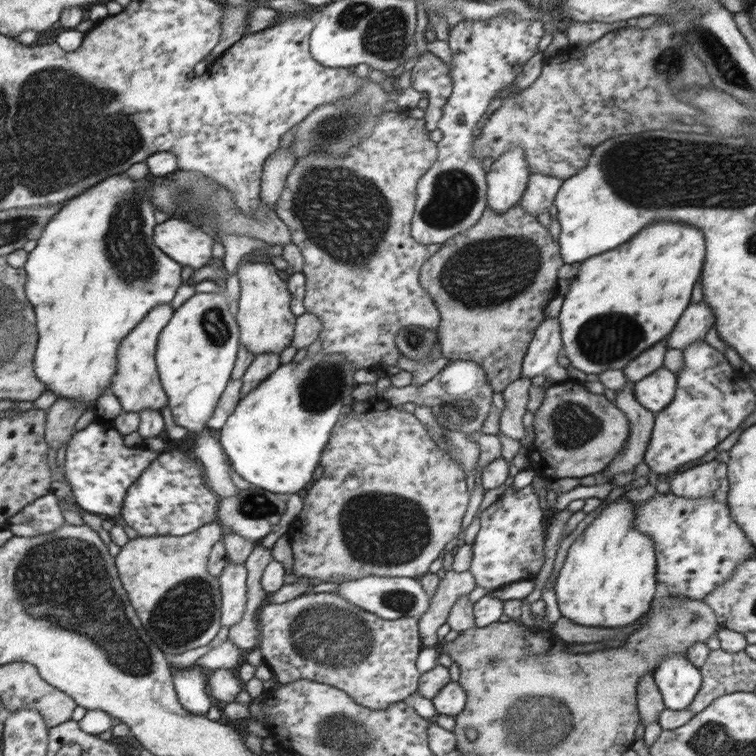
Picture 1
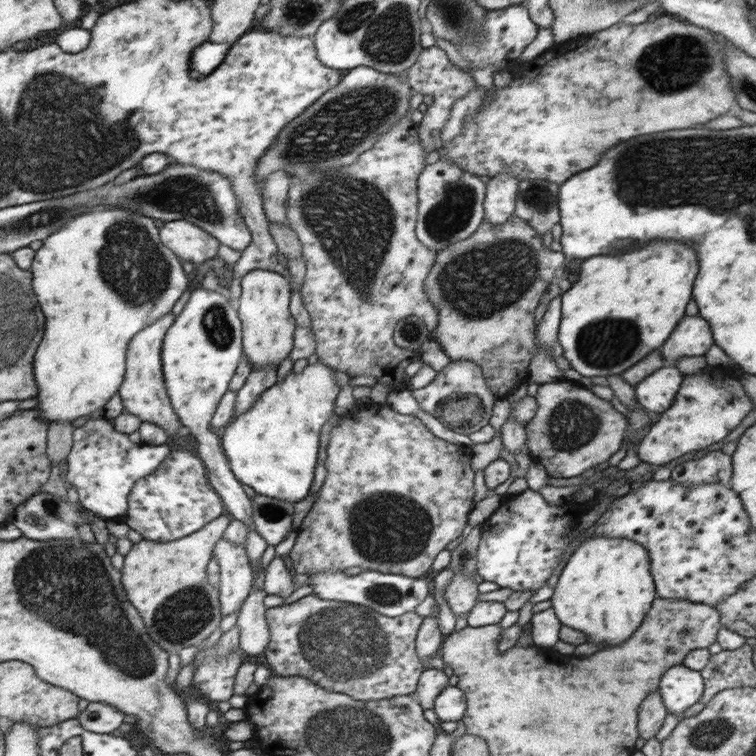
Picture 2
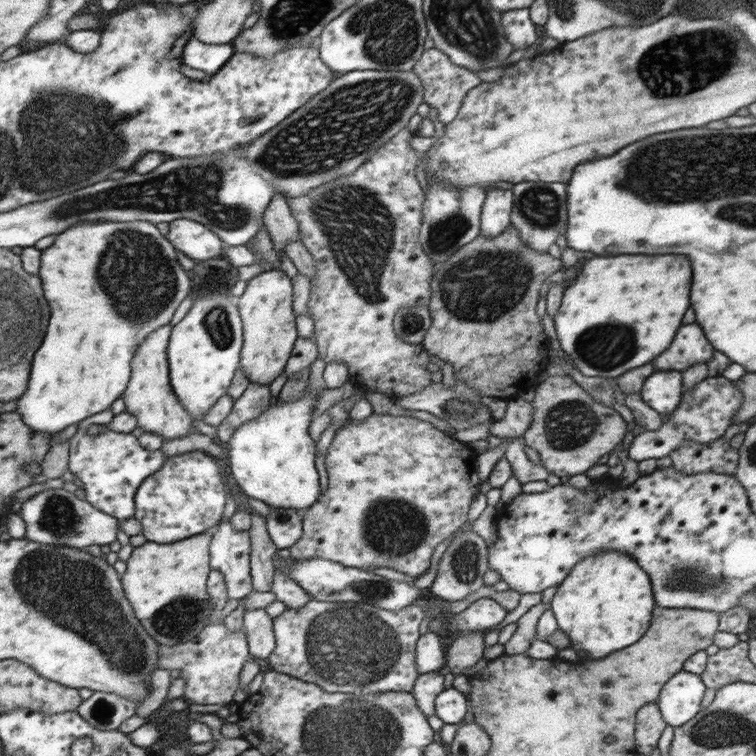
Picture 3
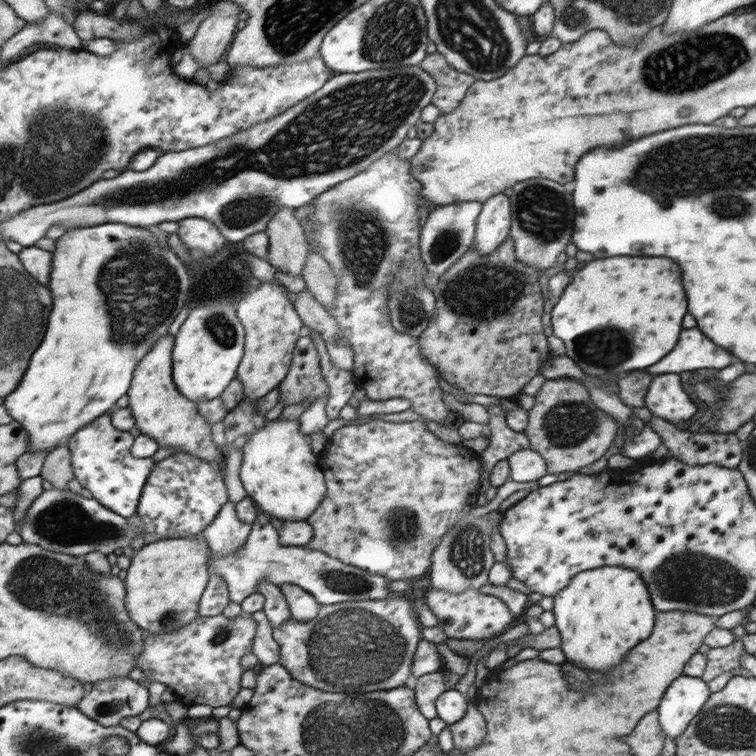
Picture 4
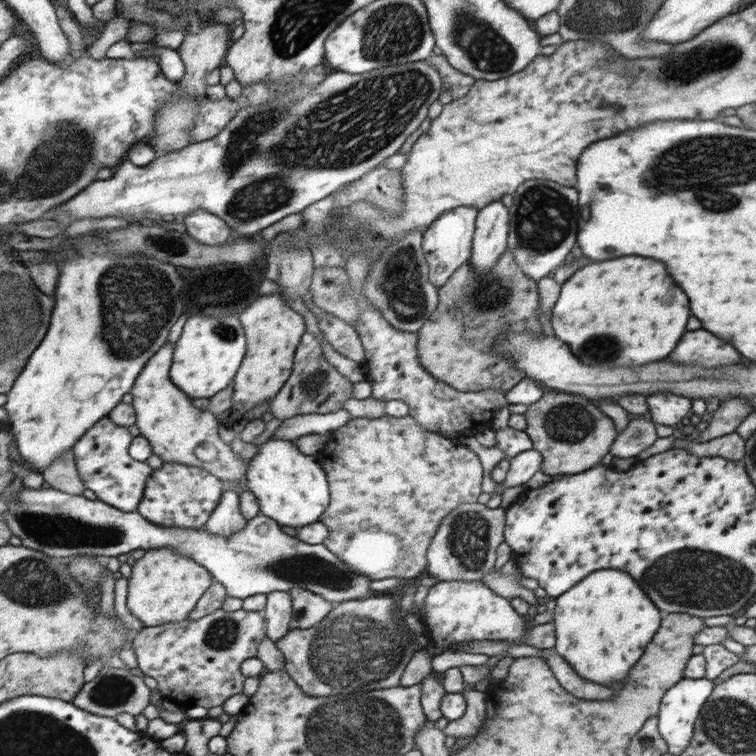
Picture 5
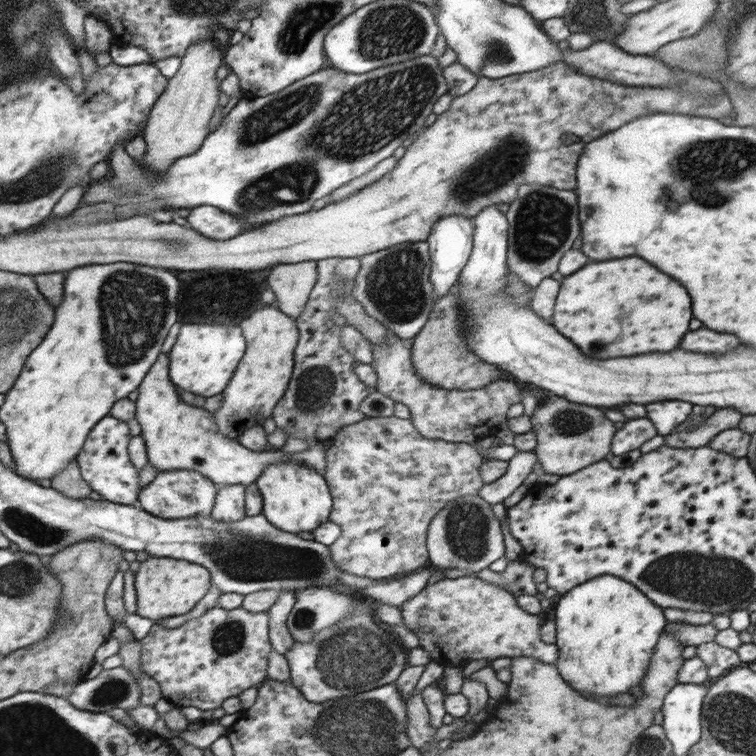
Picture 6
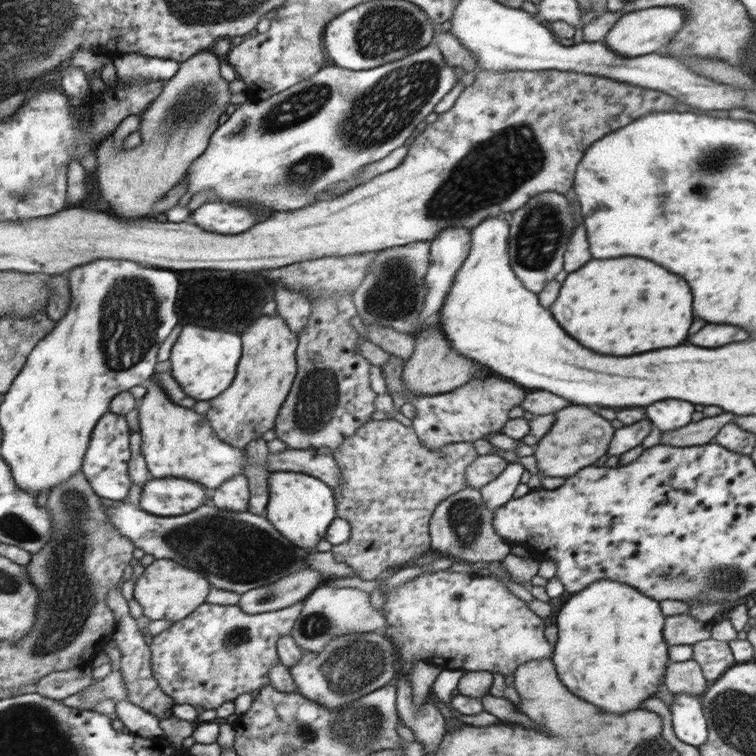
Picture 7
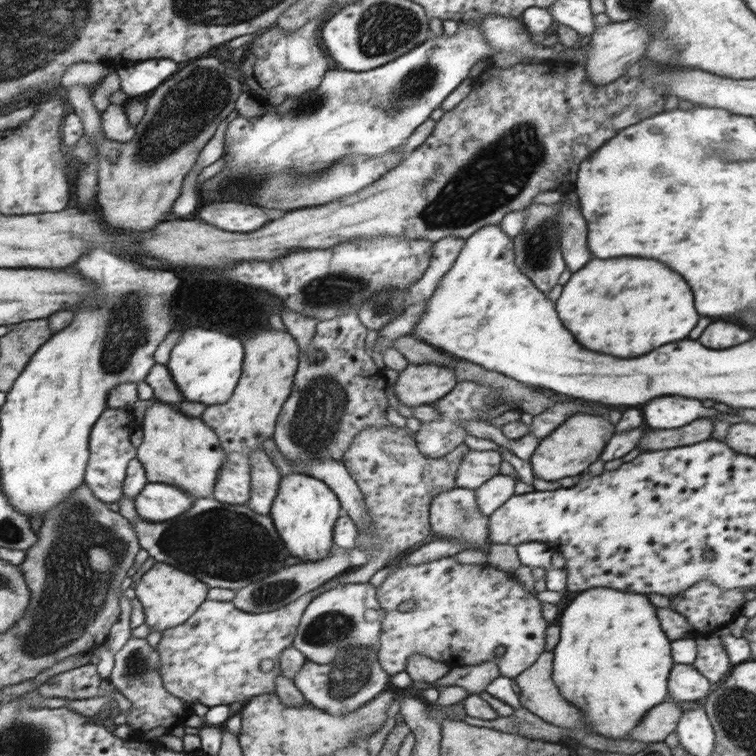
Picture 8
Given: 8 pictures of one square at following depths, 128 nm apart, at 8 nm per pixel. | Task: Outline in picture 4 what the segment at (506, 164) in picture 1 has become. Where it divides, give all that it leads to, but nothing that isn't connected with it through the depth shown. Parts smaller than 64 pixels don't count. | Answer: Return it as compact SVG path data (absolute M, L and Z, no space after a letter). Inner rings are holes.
M506 192L483 202L472 247L482 256L496 251L510 232L510 224L513 224L510 218L513 218L513 214L510 214L510 200L506 198Z

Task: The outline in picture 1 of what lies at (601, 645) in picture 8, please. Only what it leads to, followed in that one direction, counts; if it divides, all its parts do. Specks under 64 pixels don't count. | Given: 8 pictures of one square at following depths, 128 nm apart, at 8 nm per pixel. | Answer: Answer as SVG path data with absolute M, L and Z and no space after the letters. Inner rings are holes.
M625 496L604 505L600 515L568 548L554 586L561 614L573 624L595 628L624 628L634 624L640 616L644 616L644 612L650 610L650 602L656 594L656 548L650 536L634 529L636 507L638 502L630 501Z

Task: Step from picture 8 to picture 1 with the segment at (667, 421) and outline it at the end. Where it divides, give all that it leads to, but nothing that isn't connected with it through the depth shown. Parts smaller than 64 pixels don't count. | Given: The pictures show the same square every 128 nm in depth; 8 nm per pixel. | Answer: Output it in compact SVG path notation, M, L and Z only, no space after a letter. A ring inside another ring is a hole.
M662 366L653 375L633 384L634 396L643 408L654 414L660 413L673 402L678 380L674 372Z

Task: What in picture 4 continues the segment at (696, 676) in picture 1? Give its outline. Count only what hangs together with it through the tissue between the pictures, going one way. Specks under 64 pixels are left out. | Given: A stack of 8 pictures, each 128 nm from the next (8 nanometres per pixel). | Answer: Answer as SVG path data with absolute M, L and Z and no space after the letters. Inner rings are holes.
M684 674L674 680L657 708L666 736L674 740L681 736L710 695L708 682L702 677Z

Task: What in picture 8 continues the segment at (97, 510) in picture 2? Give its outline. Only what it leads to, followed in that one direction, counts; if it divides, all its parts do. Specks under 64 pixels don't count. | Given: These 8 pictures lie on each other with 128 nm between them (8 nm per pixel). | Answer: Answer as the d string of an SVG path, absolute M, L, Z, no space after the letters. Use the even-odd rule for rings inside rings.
M107 408L106 416L98 420L98 428L93 428L91 439L91 460L87 471L87 484L93 489L94 496L102 502L117 502L124 496L125 476L129 464L137 458L137 446L130 444L132 416L127 409Z

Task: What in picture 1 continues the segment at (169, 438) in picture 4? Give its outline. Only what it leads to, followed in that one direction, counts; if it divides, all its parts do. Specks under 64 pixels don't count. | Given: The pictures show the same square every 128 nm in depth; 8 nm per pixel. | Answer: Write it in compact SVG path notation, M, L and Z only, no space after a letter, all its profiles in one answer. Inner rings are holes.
M170 304L158 305L162 305L162 308L154 307L154 312L150 312L150 320L146 320L146 324L142 324L142 328L138 328L138 332L134 332L134 336L130 336L126 344L122 344L122 372L117 372L115 375L109 392L118 398L124 412L140 414L143 411L155 411L160 413L160 410L168 404L166 394L158 380L158 367L154 360L154 352L156 352L158 336L164 326L170 322L174 310Z

